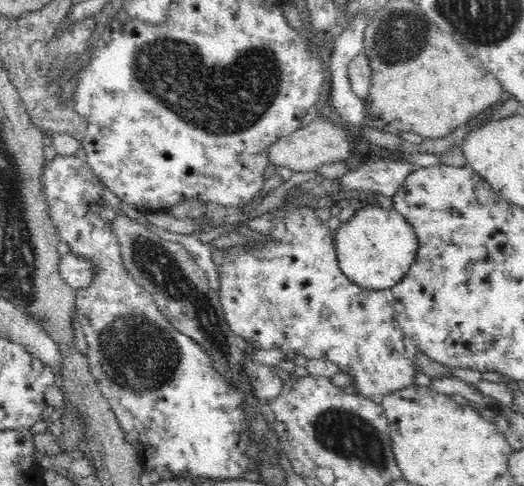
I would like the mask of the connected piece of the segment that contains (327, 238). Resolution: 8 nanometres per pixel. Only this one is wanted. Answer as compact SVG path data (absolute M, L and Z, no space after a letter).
M288 198L285 202L285 207L275 207L247 221L247 226L252 232L256 232L256 234L270 234L270 240L258 242L256 239L248 238L247 245L243 247L236 245L229 249L211 249L212 262L216 265L218 278L220 278L220 290L217 293L219 294L219 301L221 302L230 330L234 334L237 334L241 342L247 340L250 344L257 346L257 348L264 350L278 348L278 350L284 353L290 350L290 353L294 352L295 355L300 354L300 356L304 356L307 359L324 358L324 360L334 362L334 364L339 366L339 371L342 374L352 376L352 384L356 387L357 394L364 398L370 398L370 396L386 396L386 394L390 394L394 390L400 390L400 388L408 388L408 386L414 385L414 376L416 376L419 368L417 364L418 350L414 341L398 326L397 318L395 317L397 312L394 310L394 306L392 306L394 302L392 290L366 289L352 283L345 276L339 267L337 254L333 245L334 231L328 227L327 223L322 222L316 216L316 205L318 202L313 199L292 200Z

